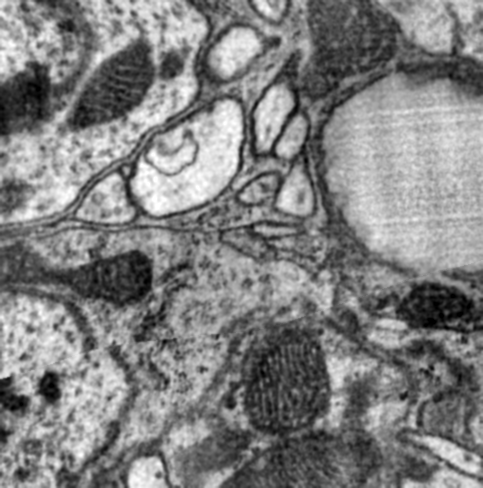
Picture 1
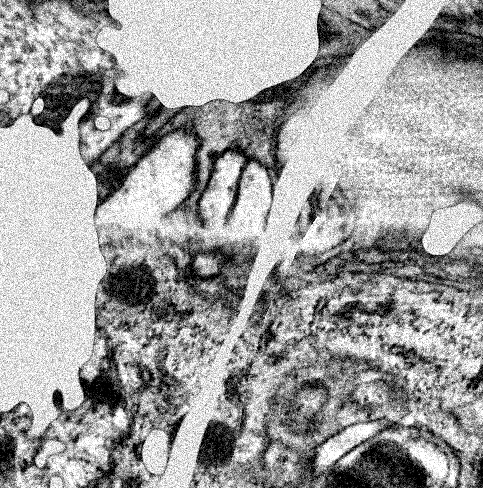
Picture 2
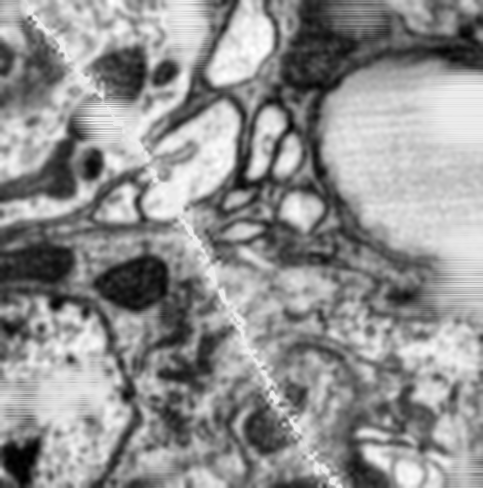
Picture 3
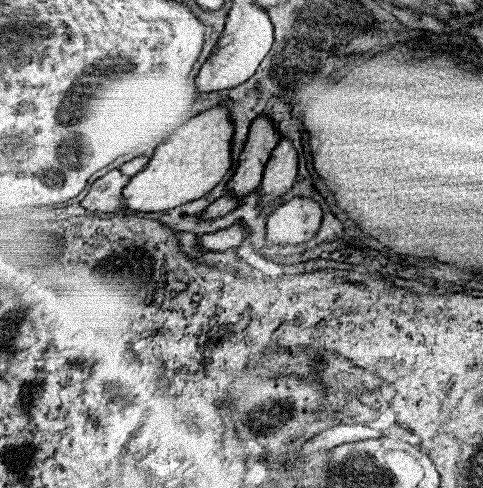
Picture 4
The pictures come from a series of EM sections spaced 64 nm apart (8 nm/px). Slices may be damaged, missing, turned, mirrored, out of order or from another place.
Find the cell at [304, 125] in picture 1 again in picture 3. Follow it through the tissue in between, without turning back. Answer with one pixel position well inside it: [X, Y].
[290, 155]

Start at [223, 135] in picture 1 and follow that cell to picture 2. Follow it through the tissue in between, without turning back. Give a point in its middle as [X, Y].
[165, 176]

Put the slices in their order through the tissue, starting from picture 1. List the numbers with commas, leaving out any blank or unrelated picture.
1, 3, 4, 2

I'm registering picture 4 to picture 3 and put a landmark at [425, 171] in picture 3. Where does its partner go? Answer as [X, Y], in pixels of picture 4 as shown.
[423, 170]

